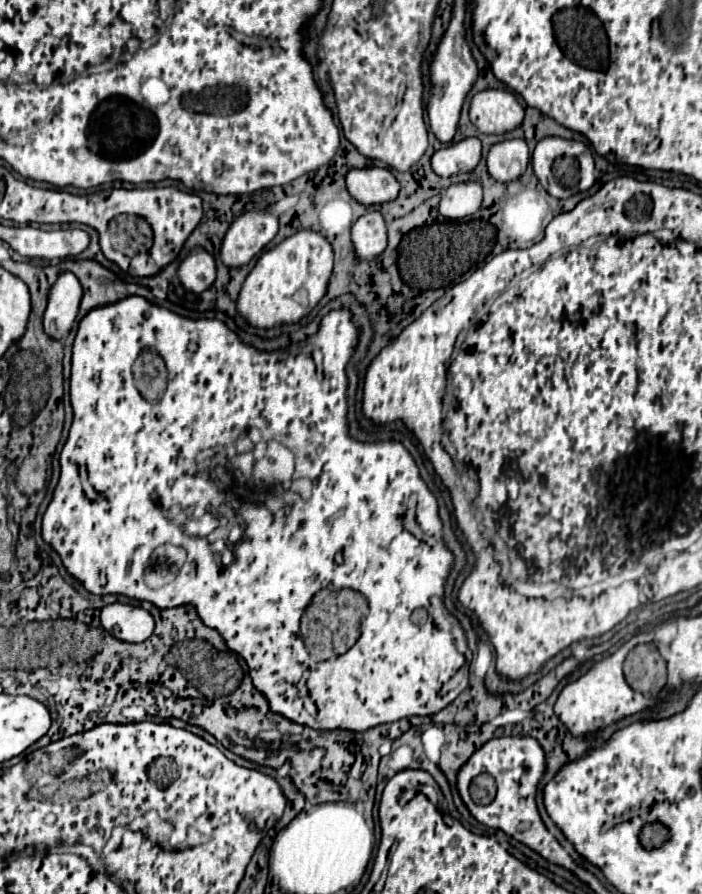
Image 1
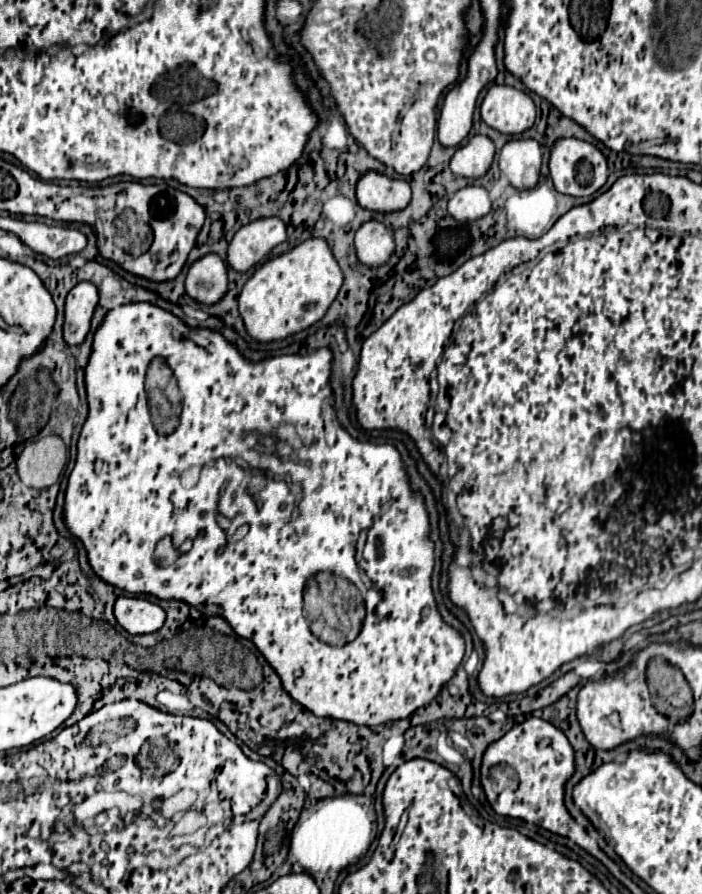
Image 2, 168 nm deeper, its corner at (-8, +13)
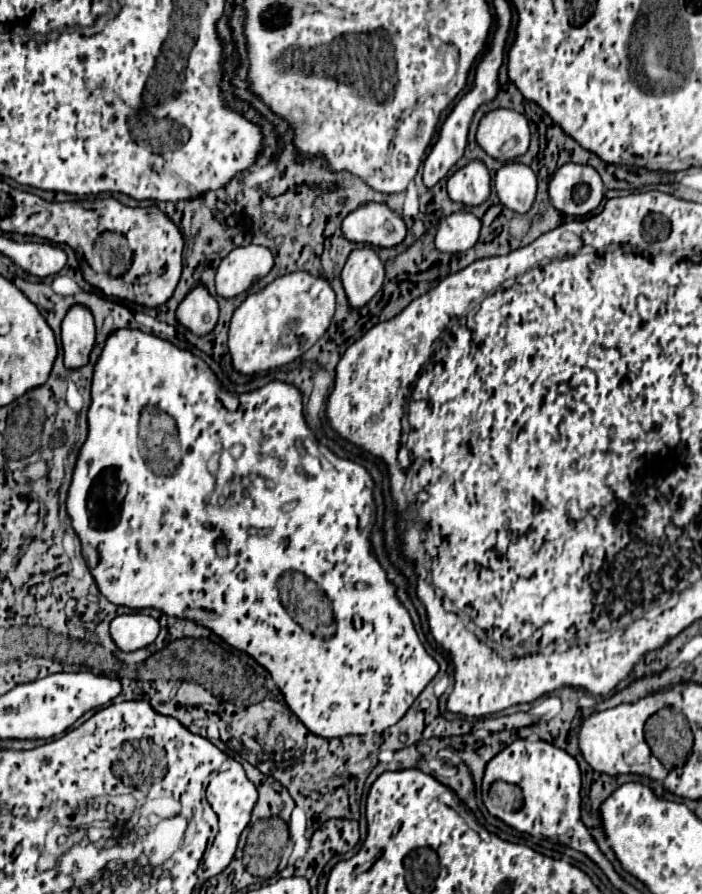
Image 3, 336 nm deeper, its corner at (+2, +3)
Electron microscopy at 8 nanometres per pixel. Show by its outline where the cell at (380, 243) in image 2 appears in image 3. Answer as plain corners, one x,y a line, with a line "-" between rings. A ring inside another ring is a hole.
370,247
354,249
342,269
342,285
352,307
366,305
384,281
384,263

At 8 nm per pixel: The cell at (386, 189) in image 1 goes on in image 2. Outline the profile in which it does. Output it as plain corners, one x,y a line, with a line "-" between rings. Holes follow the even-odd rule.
366,173
356,187
356,201
362,209
396,213
410,203
410,185
404,179
390,179
380,173

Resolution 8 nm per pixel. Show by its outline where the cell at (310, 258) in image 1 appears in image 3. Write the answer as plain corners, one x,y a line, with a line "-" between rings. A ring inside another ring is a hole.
306,271
282,275
258,293
250,293
230,321
228,347
234,369
252,375
292,363
324,335
334,315
334,303
336,295
330,283

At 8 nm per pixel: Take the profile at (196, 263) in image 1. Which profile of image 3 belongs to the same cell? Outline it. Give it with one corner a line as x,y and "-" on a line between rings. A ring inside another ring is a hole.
198,283
178,305
178,323
196,335
206,335
214,329
218,321
218,303
208,293
208,289

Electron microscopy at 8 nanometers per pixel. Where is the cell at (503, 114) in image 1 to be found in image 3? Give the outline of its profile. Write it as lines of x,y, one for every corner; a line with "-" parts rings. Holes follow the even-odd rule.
512,109
488,111
478,123
476,141
490,157
512,161
528,149
528,121
522,113
516,113

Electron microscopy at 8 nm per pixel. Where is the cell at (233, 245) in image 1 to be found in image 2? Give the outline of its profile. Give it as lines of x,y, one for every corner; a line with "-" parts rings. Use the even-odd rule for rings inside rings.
278,217
256,219
250,225
244,225
232,239
228,247
228,265
246,273
254,265
262,263
266,255
286,241
286,225

